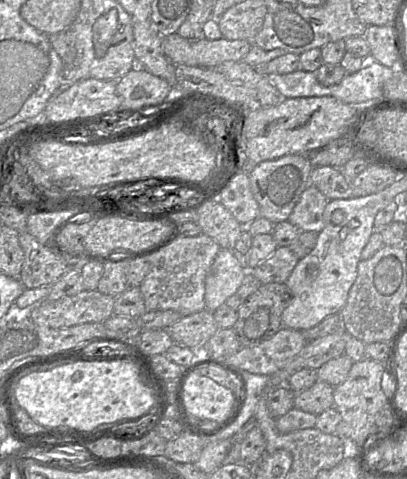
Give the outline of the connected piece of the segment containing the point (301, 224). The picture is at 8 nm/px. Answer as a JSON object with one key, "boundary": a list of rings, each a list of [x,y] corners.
{"boundary":[[[310,185],[300,196],[288,221],[300,231],[319,233],[325,226],[323,212],[328,198],[314,185]]]}

